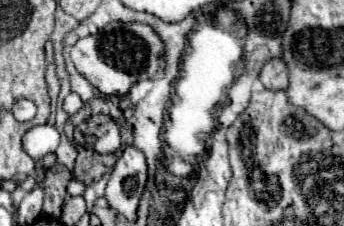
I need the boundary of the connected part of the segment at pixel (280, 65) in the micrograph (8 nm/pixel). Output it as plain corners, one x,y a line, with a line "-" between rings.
276,57
272,61
268,61
260,73
260,81
264,83
264,87
268,89
286,89
290,83
290,75
288,75
288,65
284,59

